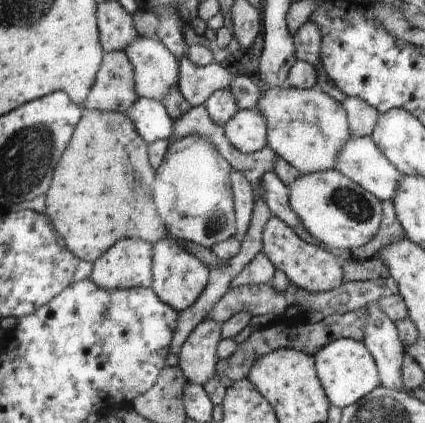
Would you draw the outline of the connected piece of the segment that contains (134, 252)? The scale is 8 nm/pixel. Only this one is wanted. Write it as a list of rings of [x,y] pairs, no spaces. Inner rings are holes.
[[[122,238],[117,246],[95,261],[89,278],[103,290],[152,286],[152,243]]]

